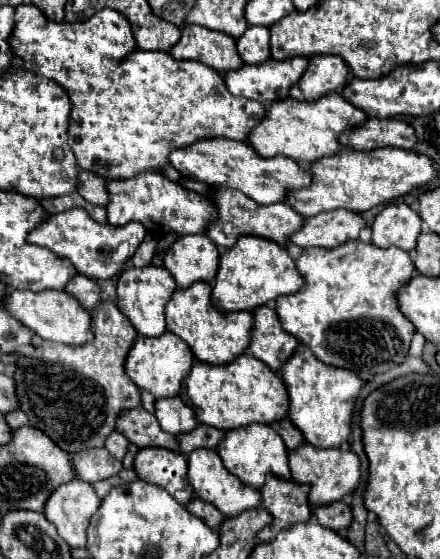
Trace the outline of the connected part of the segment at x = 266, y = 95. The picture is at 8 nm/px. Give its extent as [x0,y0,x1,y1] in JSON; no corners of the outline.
[224,57,306,105]

